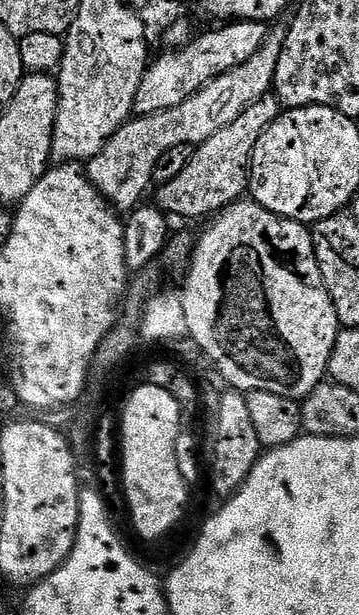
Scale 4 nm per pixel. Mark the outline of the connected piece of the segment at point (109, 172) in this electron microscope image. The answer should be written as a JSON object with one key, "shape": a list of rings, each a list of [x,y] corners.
{"shape":[[[235,68],[212,80],[178,106],[167,108],[165,112],[129,119],[112,135],[108,145],[93,160],[87,161],[88,179],[113,208],[124,214],[131,213],[143,201],[140,199],[148,184],[153,183],[156,164],[166,150],[183,144],[198,146],[206,142],[218,134],[218,130],[234,122],[234,118],[238,118],[238,114],[245,112],[255,100],[269,95],[273,91],[275,78],[276,72],[239,72]]]}

